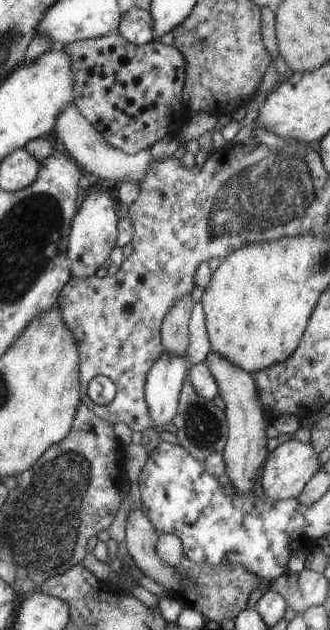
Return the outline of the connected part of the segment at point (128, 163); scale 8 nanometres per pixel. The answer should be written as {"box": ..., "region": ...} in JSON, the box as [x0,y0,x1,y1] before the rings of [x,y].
{"box":[54,103,150,185],"region":[[[73,103],[61,111],[57,116],[57,121],[54,127],[55,133],[63,147],[72,156],[72,159],[98,179],[110,179],[117,184],[120,182],[134,182],[139,185],[147,175],[150,161],[150,153],[148,150],[137,151],[135,154],[127,154],[120,151],[118,148],[112,147],[111,144],[103,138],[103,135],[80,115],[79,108]]]}

